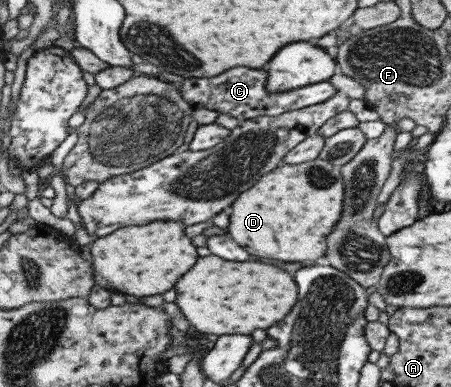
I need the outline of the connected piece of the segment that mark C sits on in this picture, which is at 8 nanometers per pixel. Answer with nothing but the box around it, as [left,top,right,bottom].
[178,68,337,121]

